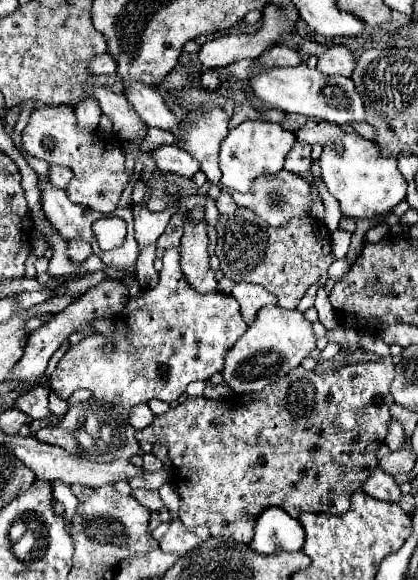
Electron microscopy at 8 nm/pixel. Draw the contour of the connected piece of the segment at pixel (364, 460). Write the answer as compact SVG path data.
M393 356L341 366L325 374L295 368L287 378L265 386L261 392L245 396L231 394L223 400L189 396L187 402L177 408L155 416L155 422L147 426L147 430L137 432L137 440L167 446L175 472L171 484L181 500L179 520L183 520L185 526L205 524L215 538L233 538L241 544L249 544L255 534L255 522L267 508L279 506L293 518L299 518L303 512L341 514L351 506L351 494L359 490L371 470L377 468L375 454L391 422L389 406L393 398L389 384L393 376Z

